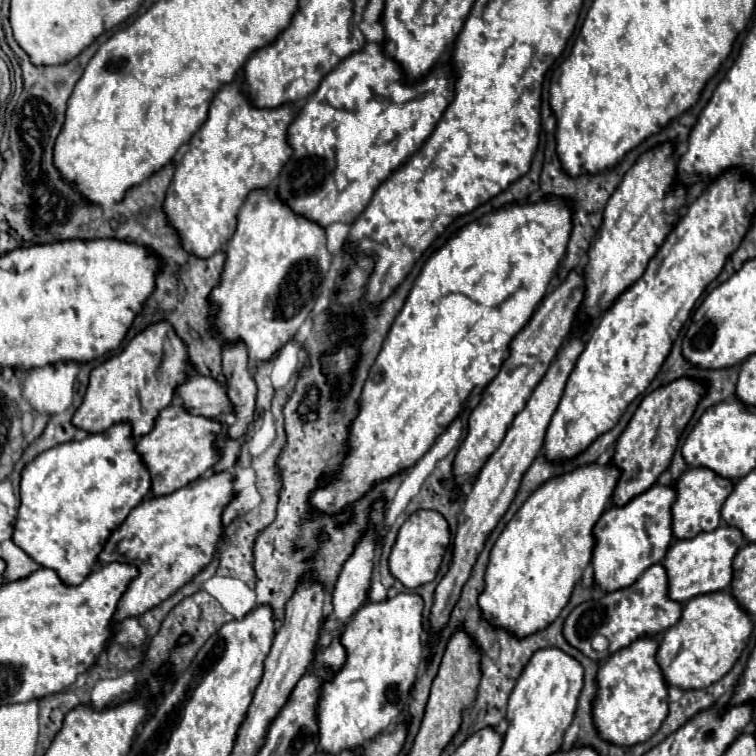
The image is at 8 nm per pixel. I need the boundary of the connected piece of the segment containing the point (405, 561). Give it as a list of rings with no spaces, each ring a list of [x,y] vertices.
[[[415,511],[399,529],[397,533],[397,541],[391,549],[389,555],[389,571],[391,575],[401,581],[405,587],[415,589],[419,585],[425,585],[429,581],[433,581],[437,577],[437,571],[441,567],[443,555],[449,547],[449,525],[445,521],[445,517],[437,511]]]

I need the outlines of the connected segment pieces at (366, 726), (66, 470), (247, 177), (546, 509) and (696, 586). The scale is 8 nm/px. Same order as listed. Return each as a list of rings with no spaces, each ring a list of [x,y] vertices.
[[[399,593],[381,603],[365,603],[341,633],[347,651],[345,663],[321,685],[317,703],[319,747],[323,753],[357,751],[393,723],[411,699],[417,671],[423,661],[423,599]]]
[[[117,423],[103,433],[87,435],[83,441],[69,441],[43,451],[29,461],[21,471],[19,483],[19,509],[15,519],[13,543],[21,547],[35,563],[57,571],[65,585],[83,583],[93,571],[97,555],[103,549],[109,535],[125,521],[129,511],[137,507],[151,489],[151,475],[143,465],[139,453],[135,453],[135,439],[129,423]]]
[[[229,83],[215,95],[209,107],[207,121],[191,137],[189,149],[175,167],[175,175],[163,201],[167,223],[177,231],[177,235],[181,235],[181,247],[185,247],[189,255],[207,259],[209,255],[225,247],[225,243],[231,239],[235,231],[237,211],[245,203],[249,191],[269,187],[271,181],[279,175],[281,167],[287,163],[291,155],[291,147],[287,143],[287,127],[293,121],[293,117],[295,113],[289,109],[289,105],[281,105],[277,109],[253,107],[241,93],[239,83]]]
[[[587,465],[543,483],[507,523],[495,541],[485,569],[485,589],[479,595],[481,617],[493,627],[505,627],[517,639],[533,635],[559,617],[573,587],[591,561],[593,525],[611,501],[619,469]]]
[[[721,525],[709,533],[699,533],[693,539],[673,541],[663,559],[663,567],[665,567],[667,579],[669,579],[669,591],[667,591],[669,599],[673,599],[677,603],[685,603],[697,595],[727,589],[731,583],[731,577],[733,577],[733,569],[731,569],[733,557],[743,543],[745,543],[745,539],[743,539],[741,531],[737,531],[735,527],[729,527],[729,525]]]

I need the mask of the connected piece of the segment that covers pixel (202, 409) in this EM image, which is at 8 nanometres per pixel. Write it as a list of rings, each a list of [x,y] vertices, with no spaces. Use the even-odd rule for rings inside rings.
[[[197,373],[187,375],[185,383],[177,385],[175,395],[191,415],[217,417],[221,413],[233,413],[225,385]]]

